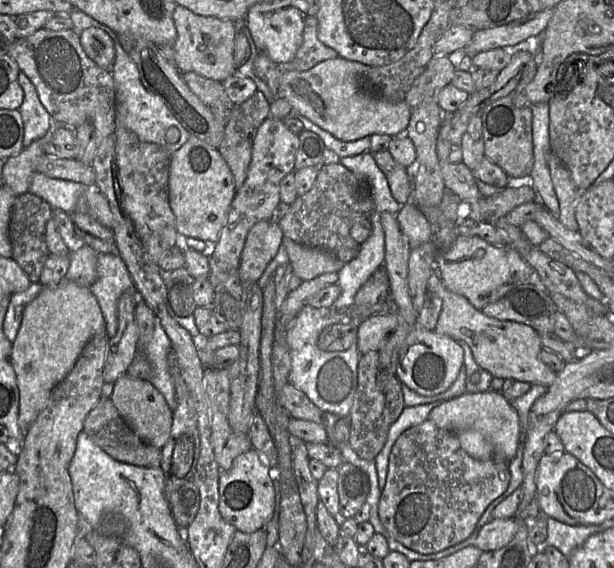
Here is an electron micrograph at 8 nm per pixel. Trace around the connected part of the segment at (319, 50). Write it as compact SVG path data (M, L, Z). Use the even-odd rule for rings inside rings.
M307 16L303 30L303 42L294 59L283 64L284 70L307 71L318 63L339 57L338 53L324 45L318 39L318 20L316 16Z

